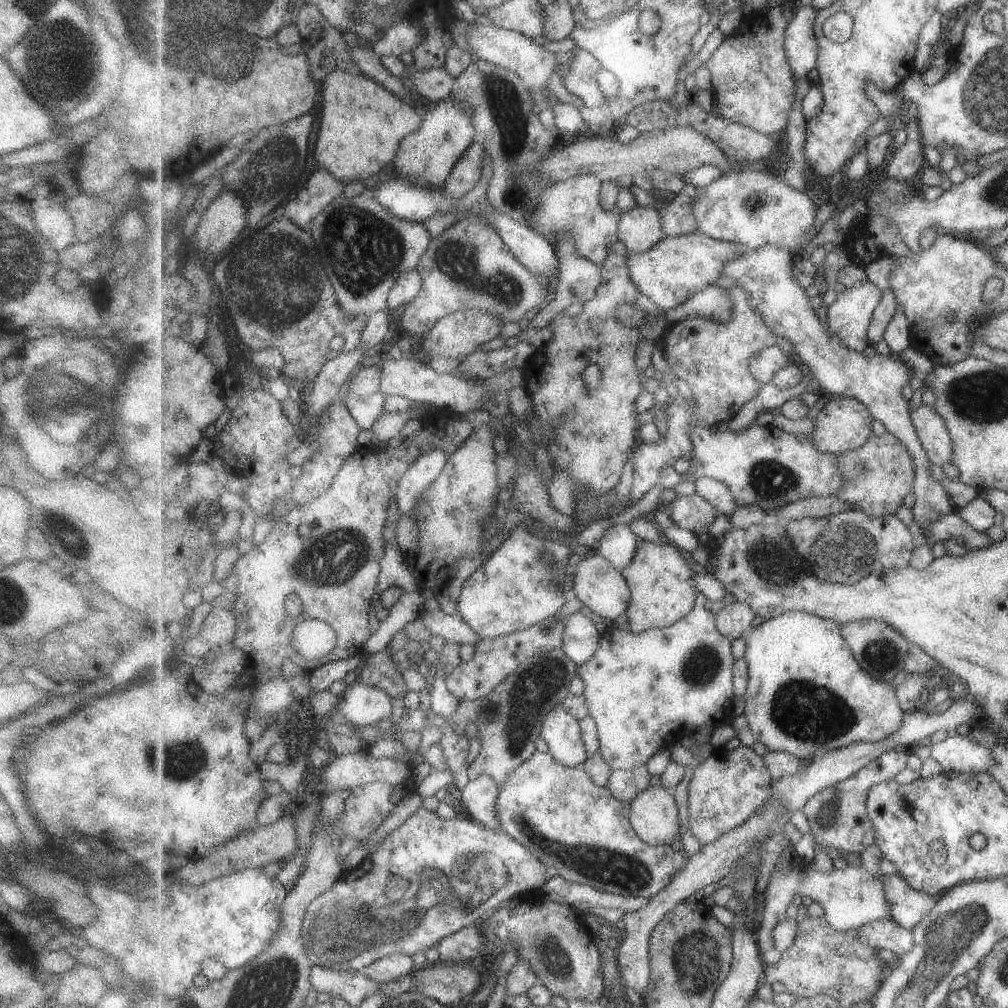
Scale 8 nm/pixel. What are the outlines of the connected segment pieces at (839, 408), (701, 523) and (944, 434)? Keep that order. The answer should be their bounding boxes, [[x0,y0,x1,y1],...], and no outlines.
[[811,396,873,455],[667,493,720,532],[912,405,954,466]]

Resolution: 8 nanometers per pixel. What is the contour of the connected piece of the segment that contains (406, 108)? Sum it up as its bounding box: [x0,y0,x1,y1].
[313,68,425,184]

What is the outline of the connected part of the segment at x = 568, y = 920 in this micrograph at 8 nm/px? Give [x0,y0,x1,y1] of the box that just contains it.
[482,890,605,1004]

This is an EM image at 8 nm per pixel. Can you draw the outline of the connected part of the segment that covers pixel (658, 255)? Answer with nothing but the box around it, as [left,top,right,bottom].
[628,233,747,312]

